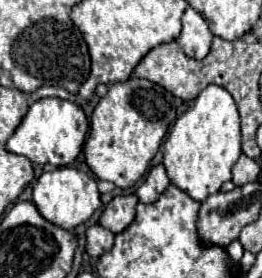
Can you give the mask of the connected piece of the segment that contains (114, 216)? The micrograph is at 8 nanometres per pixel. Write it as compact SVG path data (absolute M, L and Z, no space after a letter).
M123 194L115 196L103 210L99 224L109 228L111 232L119 234L123 232L135 218L135 206L137 206L137 196L135 194Z

